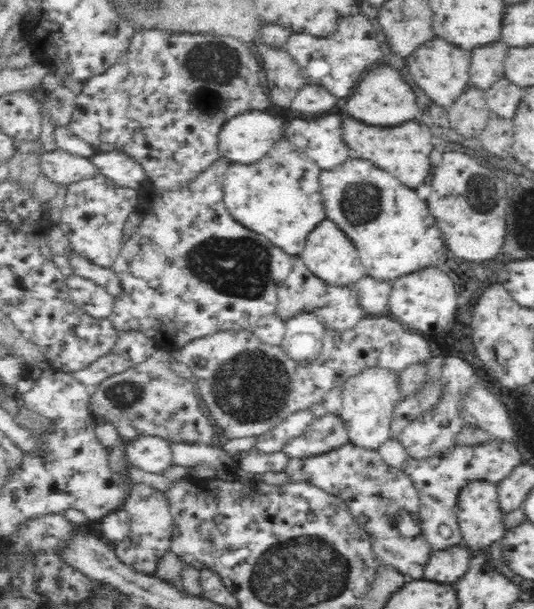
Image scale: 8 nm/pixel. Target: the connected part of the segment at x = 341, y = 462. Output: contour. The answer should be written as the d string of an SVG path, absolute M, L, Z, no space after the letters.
M342 443L329 451L304 458L289 458L284 470L294 482L312 483L344 499L352 515L366 526L374 556L394 564L409 579L420 579L423 566L433 551L419 528L419 496L404 470L388 466L376 449Z

